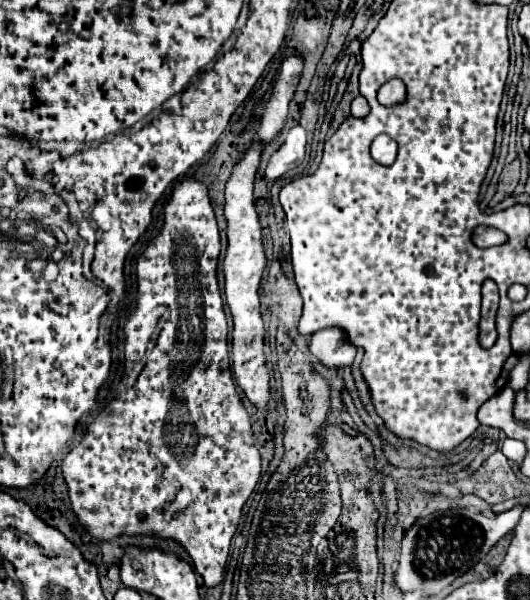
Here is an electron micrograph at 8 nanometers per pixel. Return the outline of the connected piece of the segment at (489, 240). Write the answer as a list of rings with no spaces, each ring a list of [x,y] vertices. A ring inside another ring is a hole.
[[[481,225],[481,227],[477,227],[477,229],[473,231],[473,243],[475,243],[477,247],[503,245],[507,239],[509,239],[509,237],[507,237],[505,233],[495,231],[495,229],[491,229],[491,227],[485,227],[485,225]]]

